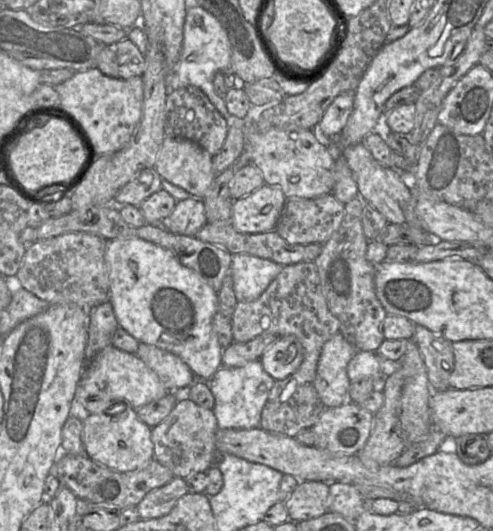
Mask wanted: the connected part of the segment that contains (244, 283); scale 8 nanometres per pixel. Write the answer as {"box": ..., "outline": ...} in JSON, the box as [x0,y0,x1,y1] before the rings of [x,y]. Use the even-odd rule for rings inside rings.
{"box":[230,253,282,302],"outline":[[[245,253],[233,254],[230,275],[237,302],[257,299],[282,268],[281,264],[272,260]]]}

